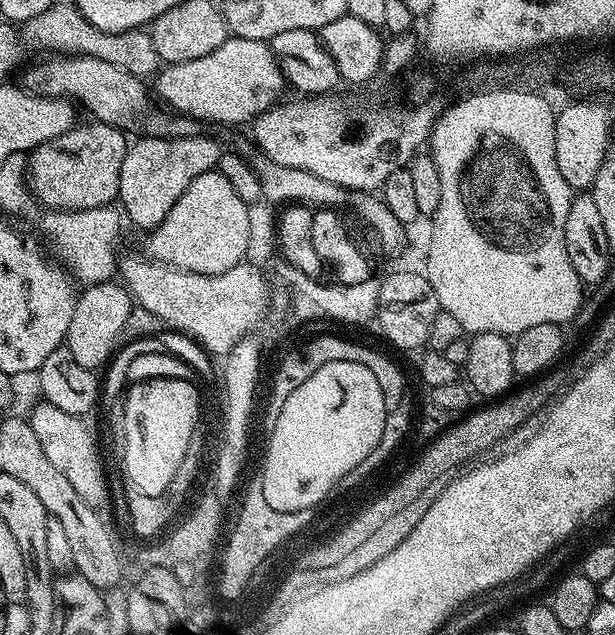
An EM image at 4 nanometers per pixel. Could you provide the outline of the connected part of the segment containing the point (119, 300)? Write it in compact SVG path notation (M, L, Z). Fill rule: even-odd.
M115 280L103 281L97 285L89 285L79 290L74 307L74 316L70 319L70 331L66 338L66 348L82 367L93 371L109 364L116 353L119 342L119 331L126 324L134 302L123 284Z

